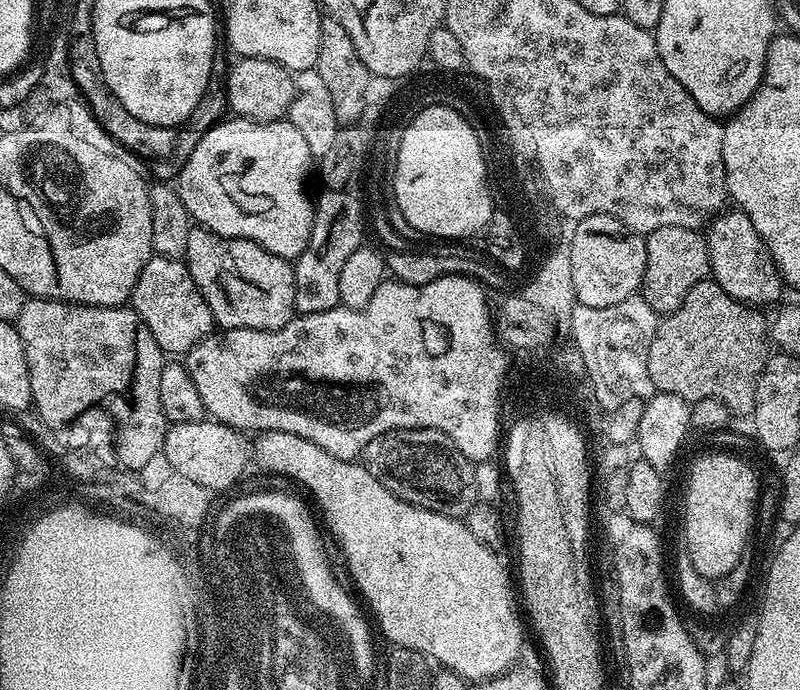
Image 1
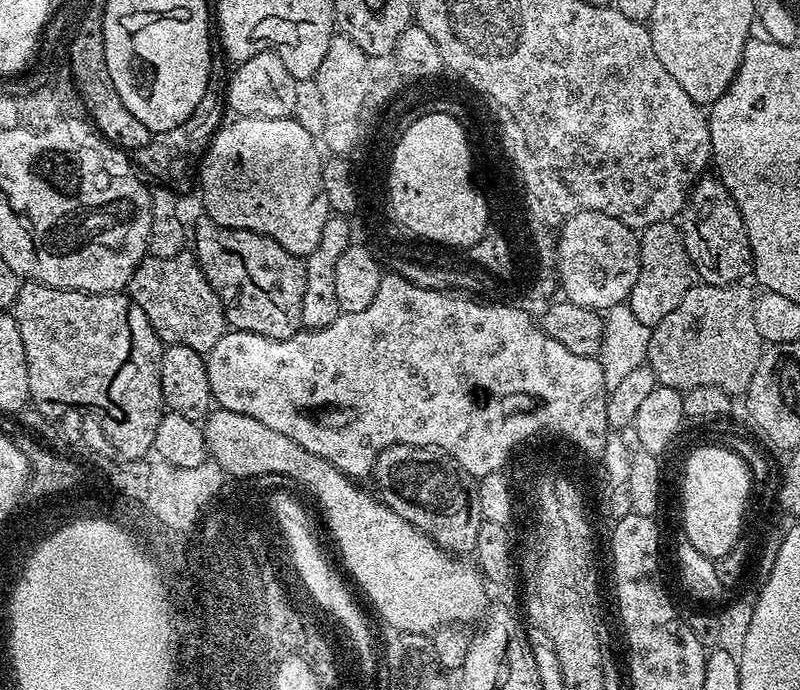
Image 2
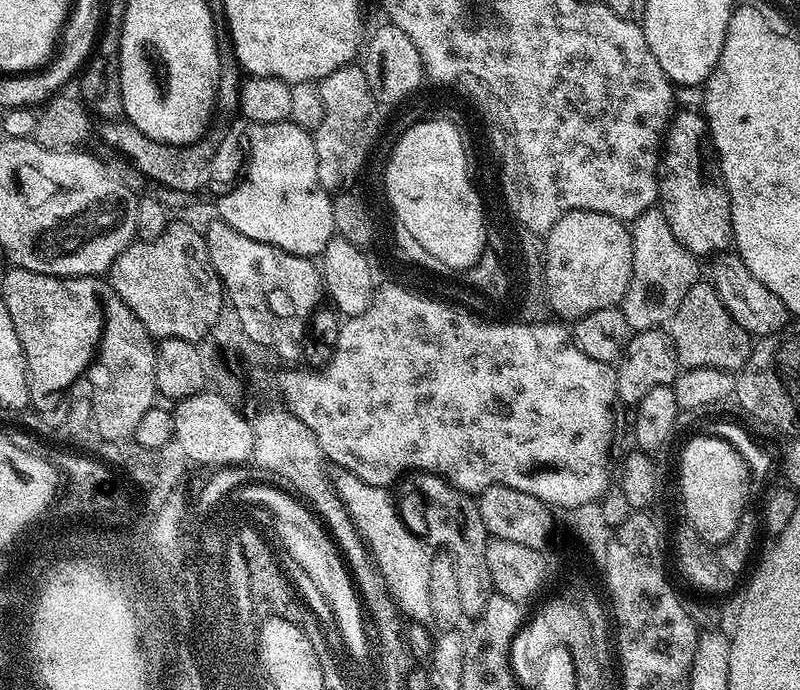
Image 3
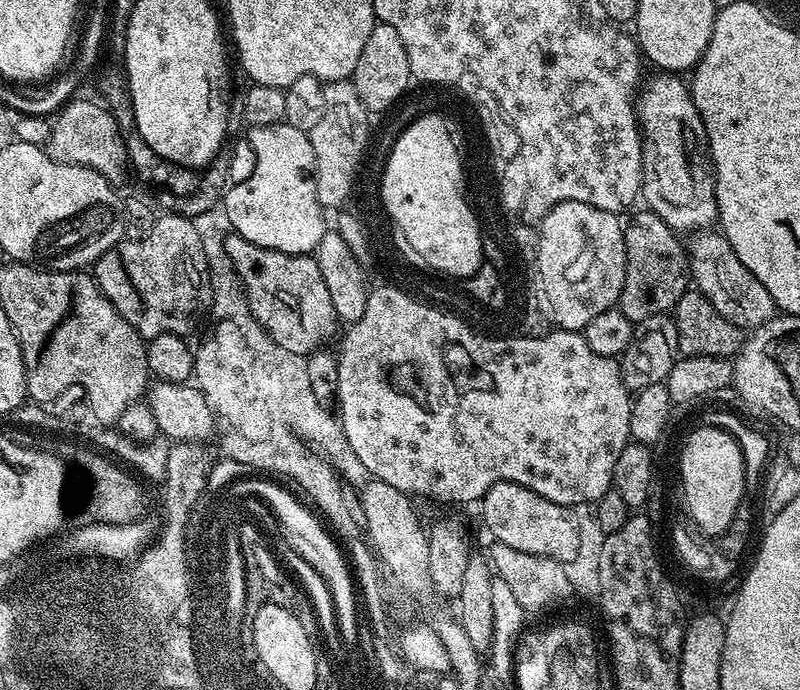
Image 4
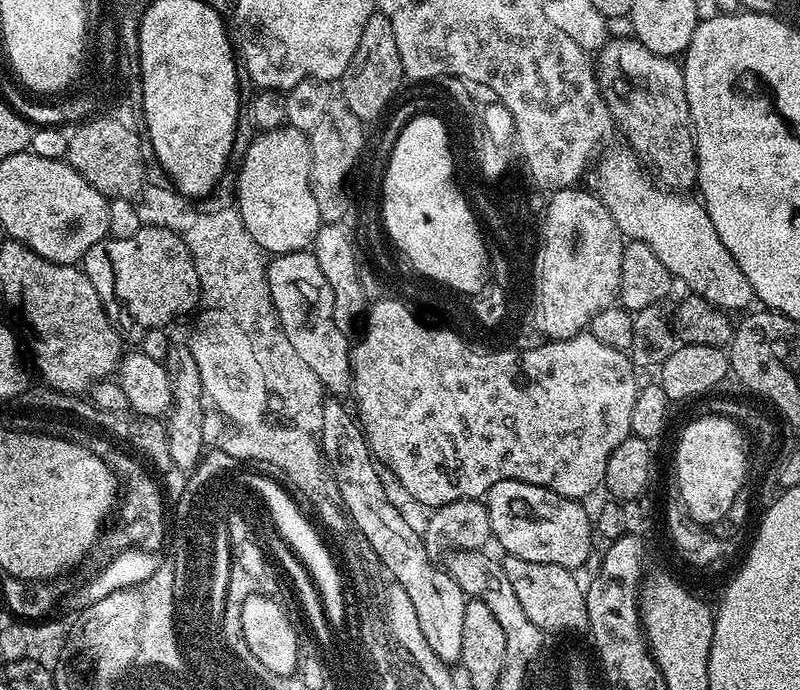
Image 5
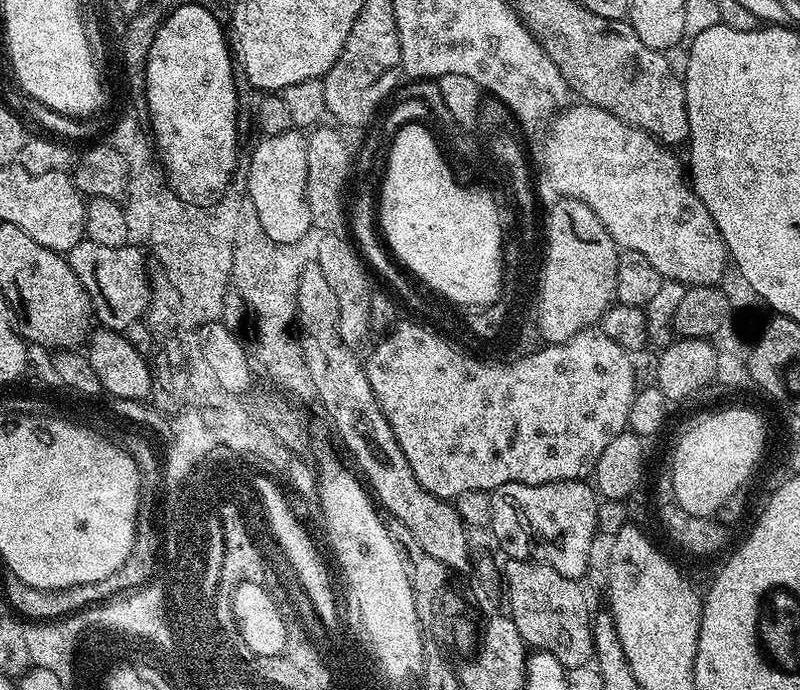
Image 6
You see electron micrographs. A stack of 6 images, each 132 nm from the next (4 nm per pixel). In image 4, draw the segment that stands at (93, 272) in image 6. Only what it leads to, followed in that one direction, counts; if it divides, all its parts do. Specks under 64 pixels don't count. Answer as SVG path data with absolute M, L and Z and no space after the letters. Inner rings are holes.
M157 215L156 224L146 238L125 238L96 259L95 282L114 310L140 336L187 333L187 328L194 327L199 316L209 315L212 306L212 286L206 278L205 261L197 252L198 242L198 233L189 217Z

